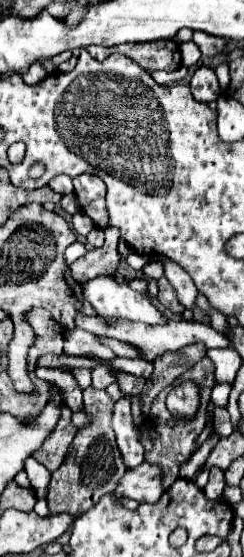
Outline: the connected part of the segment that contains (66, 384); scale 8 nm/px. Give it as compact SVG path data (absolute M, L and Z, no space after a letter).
M64 365L58 368L38 367L35 375L41 380L55 383L62 391L67 406L75 413L83 408L83 395L82 389L71 374L71 369Z

